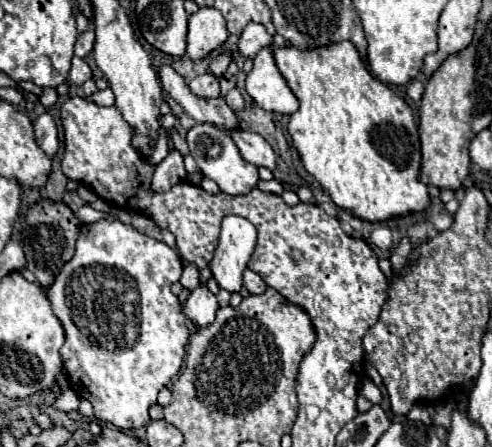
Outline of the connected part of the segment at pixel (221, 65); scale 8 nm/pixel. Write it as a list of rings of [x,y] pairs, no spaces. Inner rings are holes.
[[[220,54],[216,56],[210,64],[210,71],[218,78],[227,70],[230,62],[233,60],[231,54]]]

